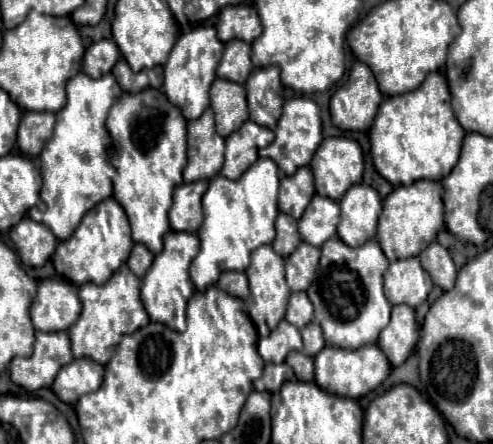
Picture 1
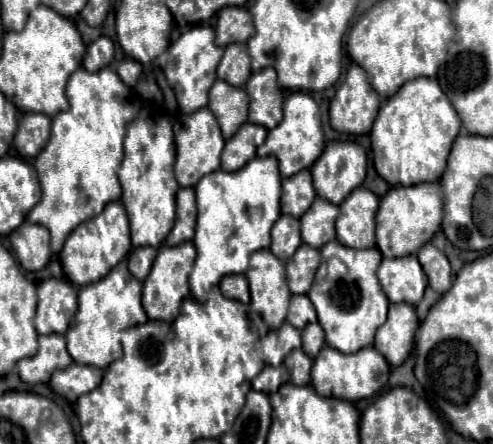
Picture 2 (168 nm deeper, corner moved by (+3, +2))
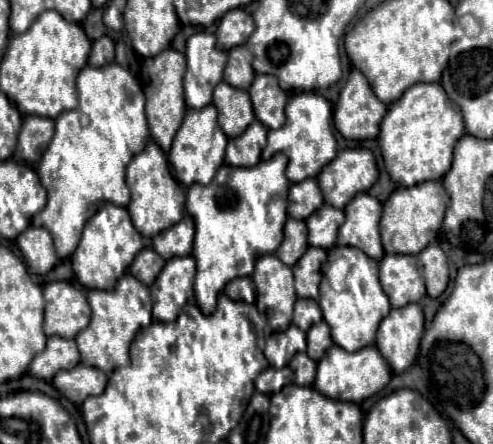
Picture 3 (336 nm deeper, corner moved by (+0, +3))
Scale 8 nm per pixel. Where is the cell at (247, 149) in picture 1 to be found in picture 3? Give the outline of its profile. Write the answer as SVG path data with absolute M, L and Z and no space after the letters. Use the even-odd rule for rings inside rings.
M259 121L251 123L247 131L235 139L229 139L225 163L229 165L257 165L261 161L261 151L265 147L267 129L259 125Z

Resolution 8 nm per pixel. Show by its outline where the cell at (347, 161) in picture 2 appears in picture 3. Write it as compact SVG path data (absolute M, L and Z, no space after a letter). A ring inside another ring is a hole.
M343 149L331 165L323 167L317 181L325 203L343 209L357 193L367 191L379 177L375 157L369 149Z

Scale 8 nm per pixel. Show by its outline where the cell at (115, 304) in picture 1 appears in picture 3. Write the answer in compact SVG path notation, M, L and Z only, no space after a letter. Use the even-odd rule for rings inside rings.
M131 273L123 275L113 291L93 289L87 293L87 301L91 305L91 323L83 329L75 341L81 353L81 363L89 367L97 367L105 373L111 373L117 367L129 365L129 345L139 329L151 325L151 293L149 287L131 277Z

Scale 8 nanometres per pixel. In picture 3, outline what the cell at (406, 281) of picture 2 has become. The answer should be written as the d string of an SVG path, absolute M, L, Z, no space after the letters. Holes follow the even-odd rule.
M385 255L379 261L379 281L391 307L417 303L425 295L425 283L415 255Z

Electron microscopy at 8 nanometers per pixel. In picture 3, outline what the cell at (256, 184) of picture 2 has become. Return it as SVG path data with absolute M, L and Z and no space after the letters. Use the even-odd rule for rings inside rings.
M277 153L267 161L259 161L259 165L255 167L221 165L209 185L193 183L187 189L187 211L195 221L195 243L197 243L197 249L193 245L193 257L197 263L195 297L199 309L205 315L211 315L215 311L217 295L223 291L223 287L229 281L237 277L249 277L253 273L255 261L261 255L275 253L277 247L281 245L283 225L287 221L287 193L289 193L285 167L287 167L287 157L283 157L283 153Z

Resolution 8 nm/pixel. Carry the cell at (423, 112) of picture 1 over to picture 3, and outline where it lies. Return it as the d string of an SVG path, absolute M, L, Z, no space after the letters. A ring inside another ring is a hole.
M415 83L403 97L389 105L379 131L379 147L389 177L403 187L421 181L439 181L451 169L455 141L465 133L461 109L443 93L439 83Z

